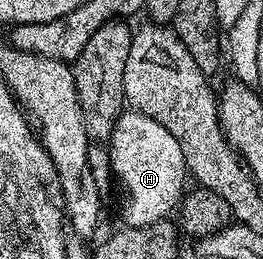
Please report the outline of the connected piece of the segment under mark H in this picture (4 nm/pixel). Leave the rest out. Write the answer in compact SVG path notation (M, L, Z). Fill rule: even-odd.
M136 109L123 112L114 125L108 149L113 177L116 182L118 178L127 194L122 202L122 218L126 226L151 226L169 219L170 213L179 209L188 171L176 136L172 136L164 124L156 124L152 116L144 116Z

